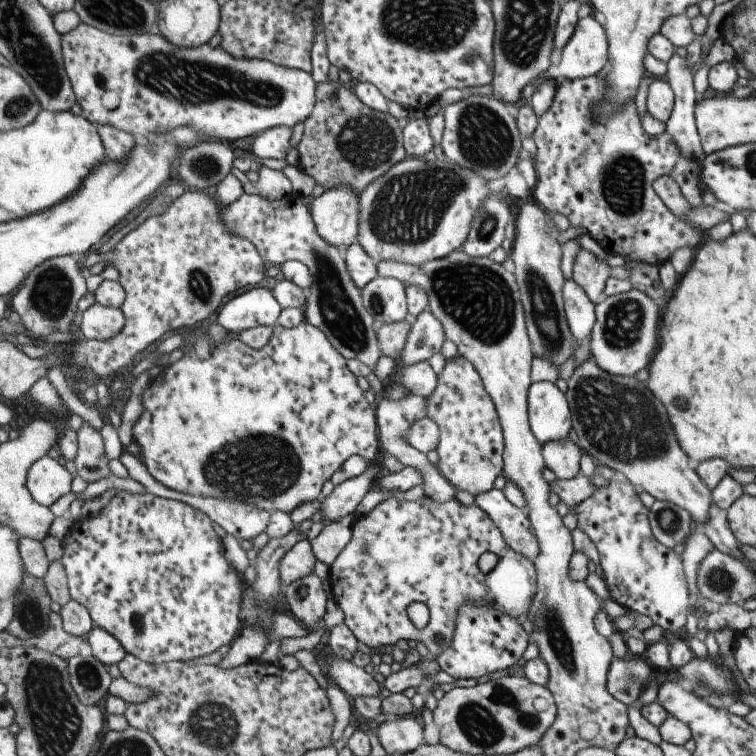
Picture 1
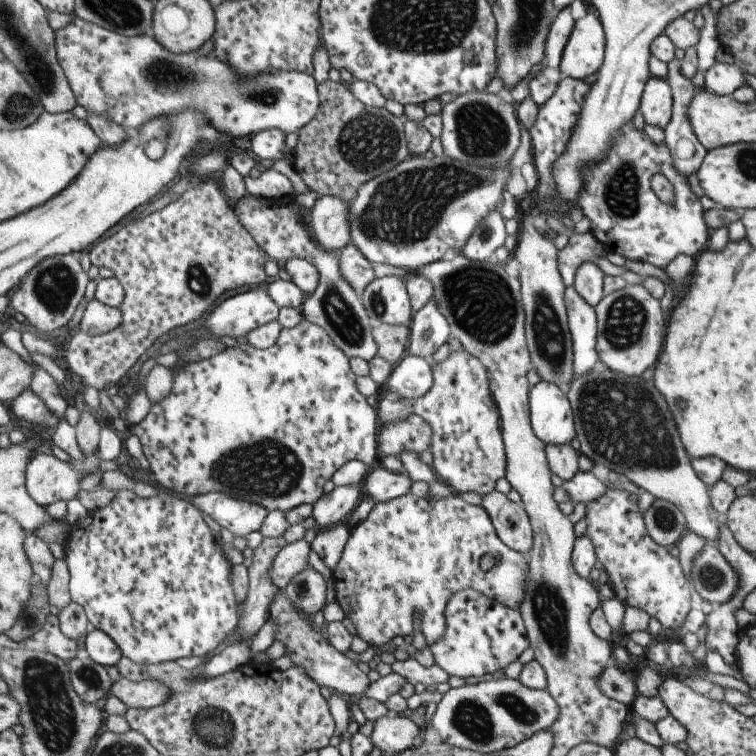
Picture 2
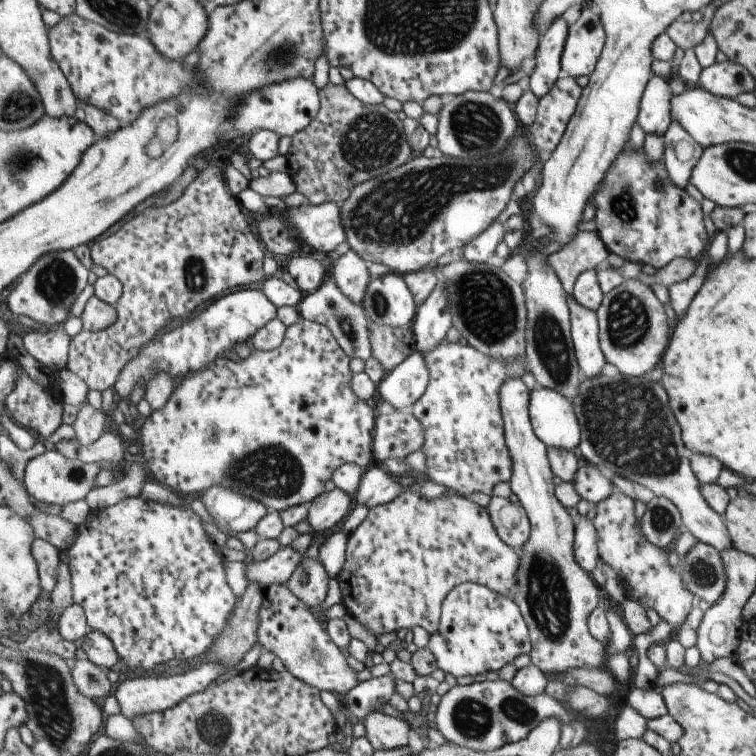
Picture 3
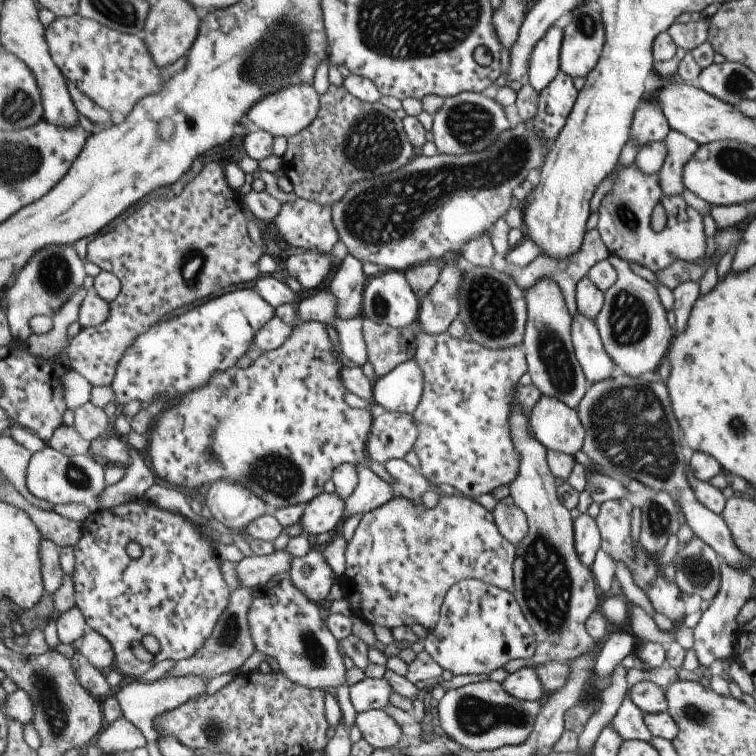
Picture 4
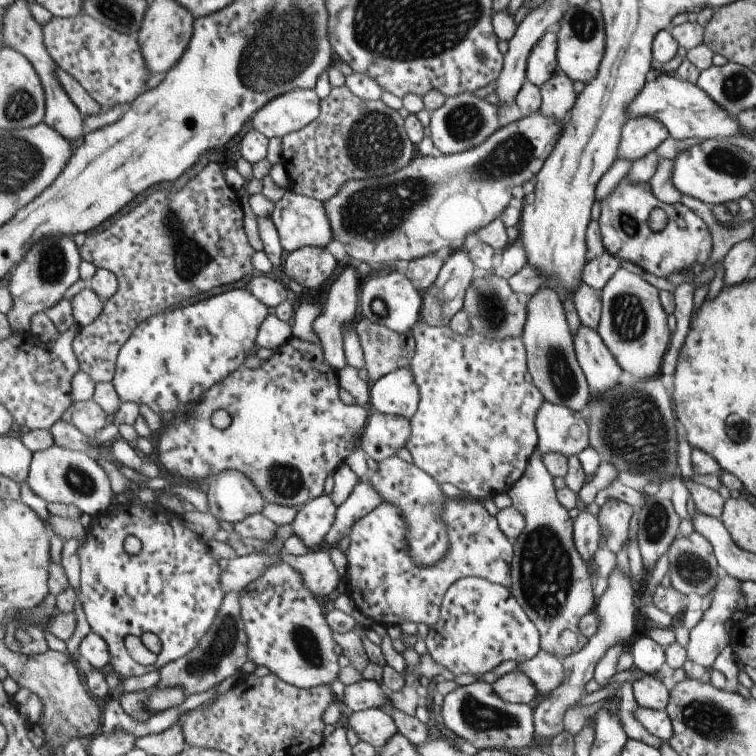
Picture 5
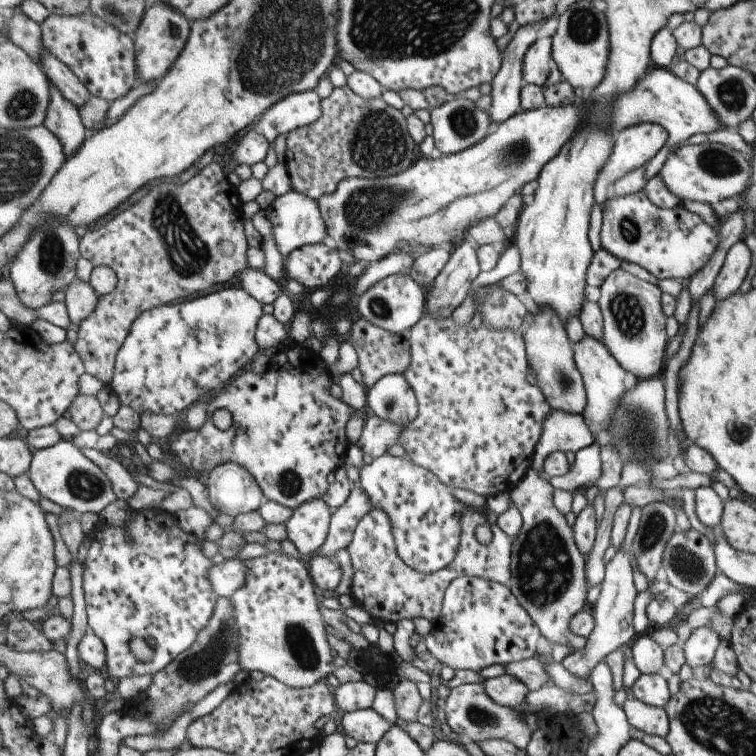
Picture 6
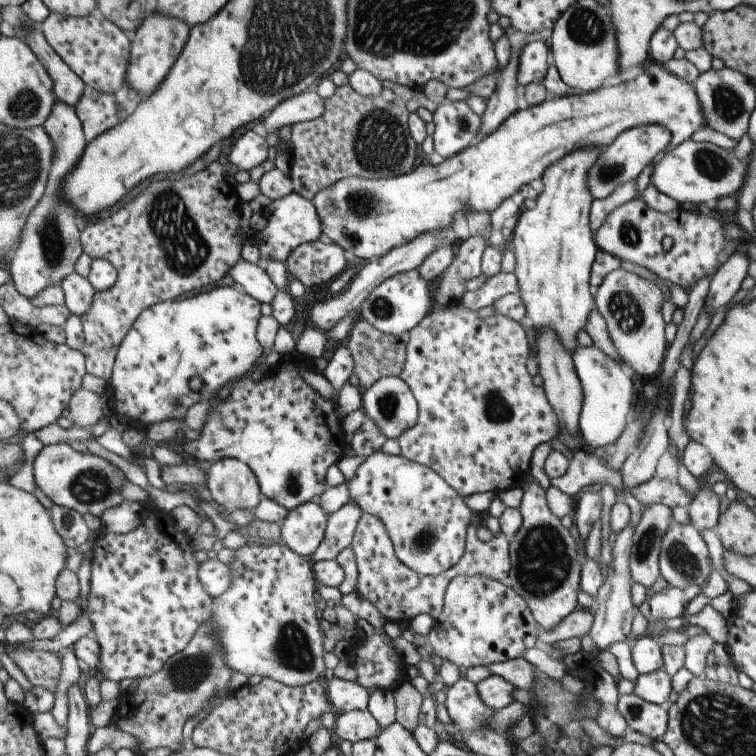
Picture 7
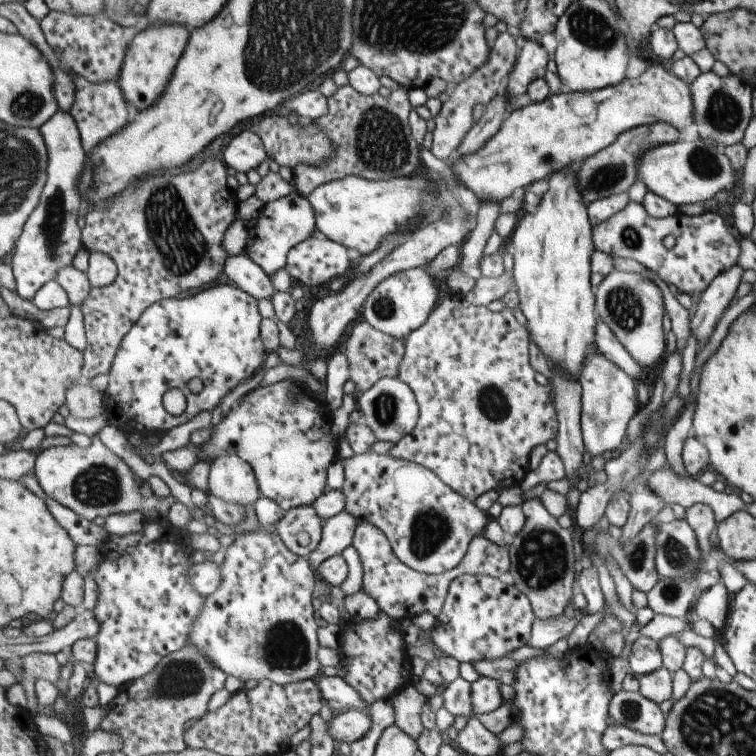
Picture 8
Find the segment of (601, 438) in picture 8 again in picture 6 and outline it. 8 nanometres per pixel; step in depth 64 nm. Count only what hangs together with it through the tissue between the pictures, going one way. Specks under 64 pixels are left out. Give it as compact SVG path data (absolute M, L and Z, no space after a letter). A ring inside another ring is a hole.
M583 334L583 338L574 345L574 354L577 362L577 370L580 371L581 378L584 382L584 388L587 392L587 401L585 403L584 413L580 413L583 421L587 422L587 428L593 436L593 441L597 440L597 434L609 428L611 418L615 414L615 408L619 406L621 396L627 392L623 386L623 370L619 363L611 356L607 347L593 336Z

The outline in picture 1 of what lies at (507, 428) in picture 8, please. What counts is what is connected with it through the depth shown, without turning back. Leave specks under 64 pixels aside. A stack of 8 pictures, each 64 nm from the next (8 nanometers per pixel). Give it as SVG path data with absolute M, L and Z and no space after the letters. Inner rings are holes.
M455 356L447 361L435 392L427 397L429 418L435 420L441 428L441 444L436 448L440 459L437 467L449 482L459 490L465 490L472 495L489 492L495 486L495 480L504 474L504 452L506 449L504 428L500 421L496 402L493 402L484 385L477 366L464 356Z

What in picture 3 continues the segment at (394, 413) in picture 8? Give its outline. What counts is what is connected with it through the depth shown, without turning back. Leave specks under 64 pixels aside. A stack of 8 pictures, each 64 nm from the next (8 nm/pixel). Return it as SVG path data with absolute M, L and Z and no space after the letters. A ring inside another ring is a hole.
M419 351L414 352L378 384L378 394L395 410L410 410L427 392L431 376Z

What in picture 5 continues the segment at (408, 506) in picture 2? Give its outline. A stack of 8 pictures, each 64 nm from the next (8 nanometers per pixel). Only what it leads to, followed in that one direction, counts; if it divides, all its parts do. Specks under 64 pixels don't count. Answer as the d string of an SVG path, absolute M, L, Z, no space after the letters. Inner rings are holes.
M448 498L444 511L444 520L452 534L450 552L433 567L419 567L409 557L406 550L406 521L402 511L388 503L382 503L376 510L359 520L350 535L350 546L346 555L348 561L347 586L351 599L356 603L356 609L365 614L373 623L384 627L400 625L405 622L415 624L425 623L430 630L440 621L442 606L446 594L455 582L464 577L485 578L493 583L509 587L513 585L512 563L514 560L514 544L500 528L496 517L487 512L480 500L472 498Z

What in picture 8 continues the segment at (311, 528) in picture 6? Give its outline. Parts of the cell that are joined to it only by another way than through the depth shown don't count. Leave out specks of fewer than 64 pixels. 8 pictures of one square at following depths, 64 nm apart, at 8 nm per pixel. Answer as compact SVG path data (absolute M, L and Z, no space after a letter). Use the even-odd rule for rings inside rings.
M311 504L286 511L276 530L289 550L307 558L321 544L325 523Z

